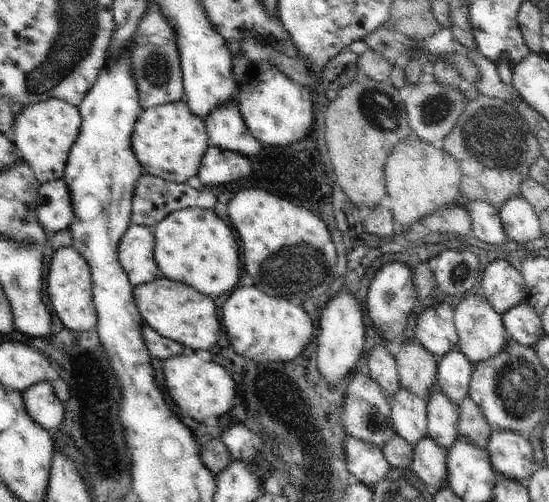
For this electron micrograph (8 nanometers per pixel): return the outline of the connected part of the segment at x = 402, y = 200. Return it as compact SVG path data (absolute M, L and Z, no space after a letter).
M410 138L395 146L385 164L388 203L395 218L398 231L410 230L410 224L420 222L435 210L454 203L460 193L461 170L457 160L443 148L436 149L432 143Z

